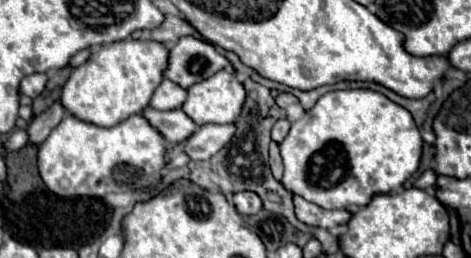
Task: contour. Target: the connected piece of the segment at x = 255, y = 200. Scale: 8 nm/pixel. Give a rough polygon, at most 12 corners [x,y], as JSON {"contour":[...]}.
{"contour":[[252,191],[234,195],[234,205],[242,215],[256,215],[262,199]]}

